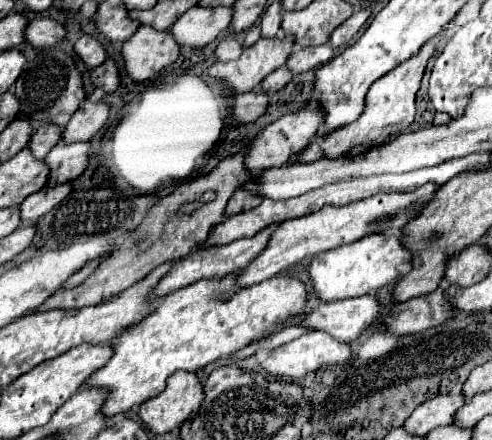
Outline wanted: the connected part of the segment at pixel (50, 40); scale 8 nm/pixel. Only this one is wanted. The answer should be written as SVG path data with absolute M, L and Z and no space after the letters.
M41 17L41 19L33 19L27 25L25 37L27 43L31 43L35 49L43 49L43 47L51 47L57 45L59 41L63 41L67 35L65 25L51 19L51 17Z

